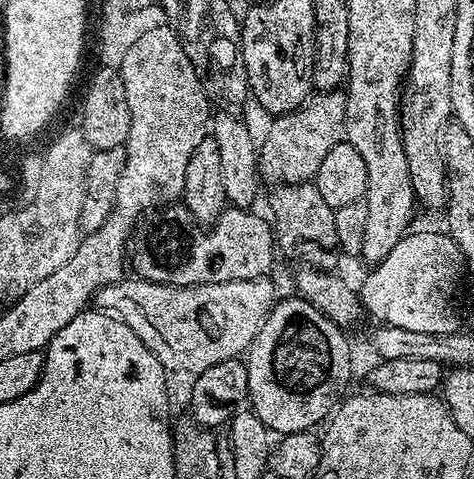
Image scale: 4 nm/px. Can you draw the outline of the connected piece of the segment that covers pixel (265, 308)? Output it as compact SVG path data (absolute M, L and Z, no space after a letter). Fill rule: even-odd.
M125 276L120 282L109 284L94 294L94 309L102 310L119 318L157 356L164 371L176 370L179 374L194 376L203 374L213 364L221 364L221 360L238 358L246 355L251 347L251 341L257 336L261 324L267 318L267 313L277 301L275 286L267 282L266 277L253 280L229 280L228 282L206 282L203 286L170 286L157 284L138 276Z

